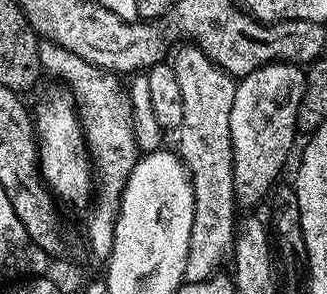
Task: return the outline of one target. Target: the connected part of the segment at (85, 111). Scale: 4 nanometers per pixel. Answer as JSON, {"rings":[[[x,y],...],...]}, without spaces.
{"rings":[[[40,42],[39,66],[48,76],[71,88],[84,137],[87,143],[95,143],[95,152],[91,155],[99,155],[99,163],[103,163],[103,175],[107,175],[107,199],[115,199],[115,191],[121,191],[119,183],[127,183],[123,175],[128,178],[131,175],[127,167],[131,170],[136,167],[131,161],[131,140],[137,137],[137,131],[135,127],[127,131],[127,124],[133,121],[133,114],[131,99],[120,88],[120,78],[114,72],[108,72],[97,64],[67,52],[57,42]]]}

